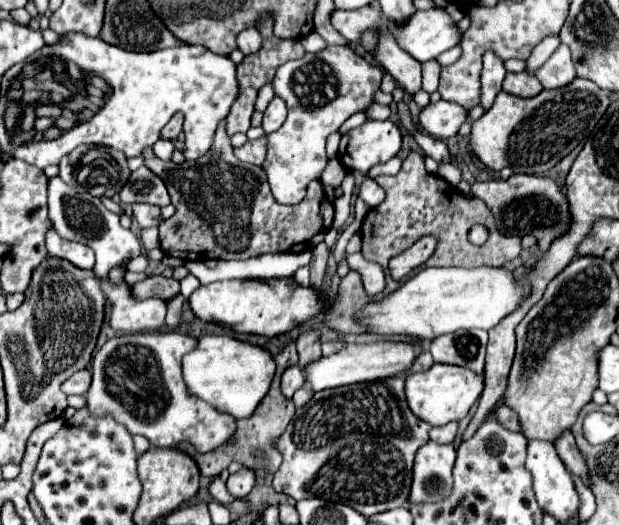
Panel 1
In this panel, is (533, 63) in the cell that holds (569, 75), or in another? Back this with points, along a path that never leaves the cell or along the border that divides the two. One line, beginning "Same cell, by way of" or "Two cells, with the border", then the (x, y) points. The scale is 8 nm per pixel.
Two cells, with the border (535, 76), (535, 73), (537, 73), (537, 71), (549, 60), (549, 57), (553, 55), (553, 53), (557, 50), (557, 47), (559, 47), (560, 44)

